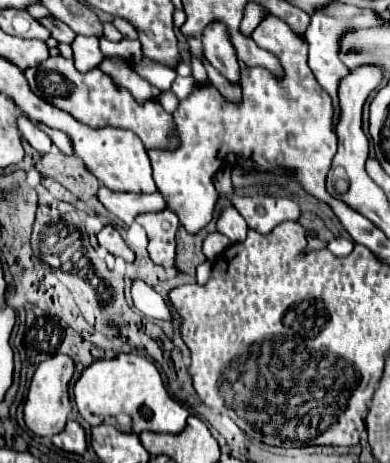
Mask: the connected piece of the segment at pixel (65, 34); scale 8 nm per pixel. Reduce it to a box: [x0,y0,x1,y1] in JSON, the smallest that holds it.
[40,17,76,45]

